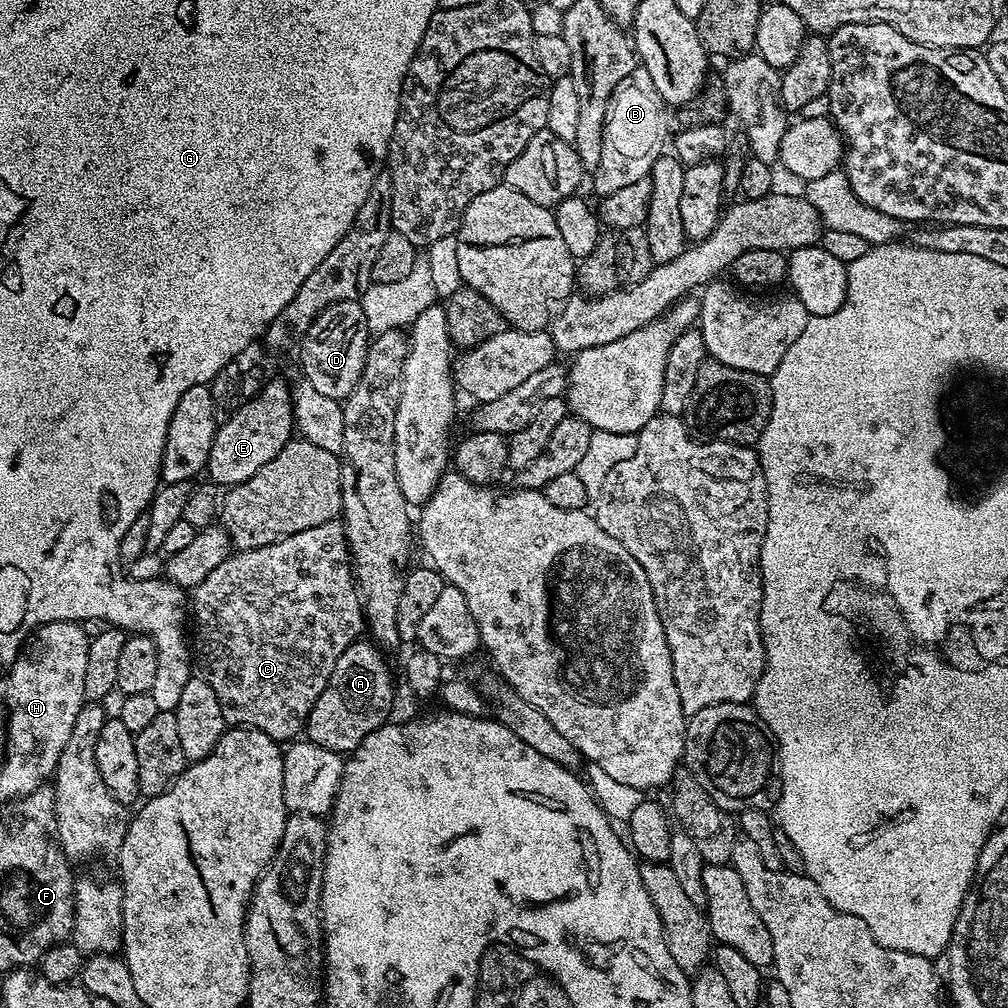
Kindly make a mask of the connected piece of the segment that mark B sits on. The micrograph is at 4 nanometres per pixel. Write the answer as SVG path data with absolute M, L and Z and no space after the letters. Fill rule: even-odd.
M637 66L614 86L610 102L606 106L606 122L602 130L602 158L594 170L592 188L597 197L603 198L630 186L639 180L651 177L654 162L662 155L664 131L668 124L664 121L666 105L662 94L654 87L654 81L645 68ZM660 148L660 149L659 149Z

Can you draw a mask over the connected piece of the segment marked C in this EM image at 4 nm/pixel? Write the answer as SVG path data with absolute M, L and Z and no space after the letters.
M339 519L322 522L322 526L310 526L310 530L298 530L298 534L290 534L290 538L282 538L270 546L251 548L245 552L233 551L231 555L215 566L206 578L194 588L190 596L190 624L196 627L196 633L191 633L190 648L194 653L194 664L199 676L210 682L214 694L218 694L218 702L222 706L222 718L225 725L237 728L253 728L262 730L269 738L277 742L291 742L305 731L308 715L318 702L318 694L326 690L326 682L330 682L330 674L334 674L334 666L338 658L366 632L364 605L358 591L354 569L350 563L348 539L344 533L343 523Z

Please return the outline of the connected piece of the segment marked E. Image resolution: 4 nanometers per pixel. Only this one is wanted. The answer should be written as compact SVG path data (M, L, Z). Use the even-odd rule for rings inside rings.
M269 379L260 393L243 401L225 420L216 429L206 472L217 485L231 486L254 478L293 439L292 388Z

